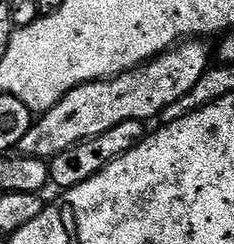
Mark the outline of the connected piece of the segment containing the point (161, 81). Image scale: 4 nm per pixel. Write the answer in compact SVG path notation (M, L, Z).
M179 42L149 63L141 63L112 79L97 79L72 88L57 105L35 118L28 137L24 137L22 142L21 154L49 161L56 153L64 153L64 149L72 145L100 137L100 133L120 125L120 121L157 120L159 113L191 92L212 67L211 48L209 51L202 43L205 42Z

